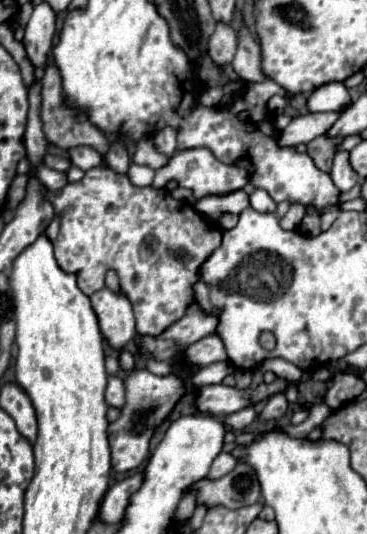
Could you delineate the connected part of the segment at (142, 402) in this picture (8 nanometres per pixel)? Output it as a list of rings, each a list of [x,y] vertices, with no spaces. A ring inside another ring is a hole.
[[[126,350],[120,354],[120,366],[126,372],[126,378],[124,378],[126,404],[122,408],[120,418],[110,424],[108,440],[110,440],[114,470],[126,472],[126,470],[138,468],[144,462],[144,458],[148,456],[152,432],[156,430],[156,426],[162,424],[162,420],[172,412],[172,408],[184,394],[184,382],[178,376],[156,376],[148,370],[134,372],[134,356]]]

